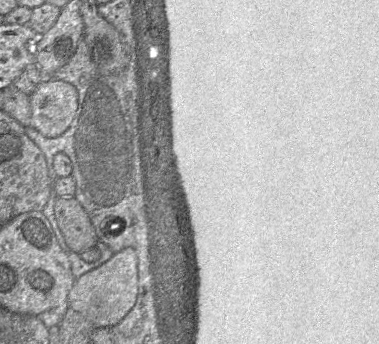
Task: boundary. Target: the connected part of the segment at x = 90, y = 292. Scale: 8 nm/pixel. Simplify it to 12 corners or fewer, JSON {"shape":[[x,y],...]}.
{"shape":[[128,247],[75,279],[67,302],[94,328],[134,306],[137,255]]}

